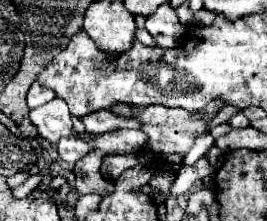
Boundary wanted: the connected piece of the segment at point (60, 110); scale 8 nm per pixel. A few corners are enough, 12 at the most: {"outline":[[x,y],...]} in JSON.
{"outline":[[55,97],[29,113],[39,135],[51,143],[63,137],[93,139],[71,125],[67,103]]}

